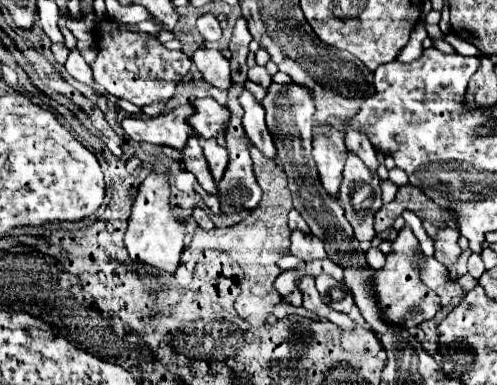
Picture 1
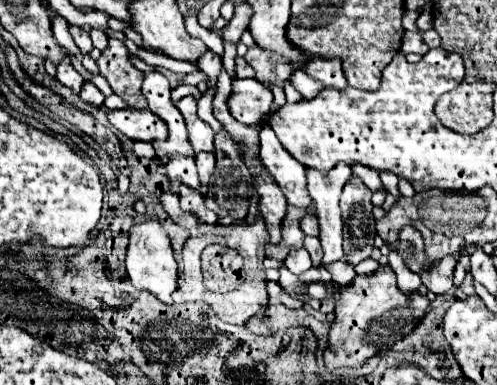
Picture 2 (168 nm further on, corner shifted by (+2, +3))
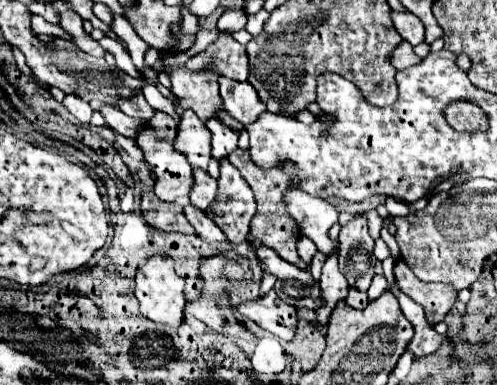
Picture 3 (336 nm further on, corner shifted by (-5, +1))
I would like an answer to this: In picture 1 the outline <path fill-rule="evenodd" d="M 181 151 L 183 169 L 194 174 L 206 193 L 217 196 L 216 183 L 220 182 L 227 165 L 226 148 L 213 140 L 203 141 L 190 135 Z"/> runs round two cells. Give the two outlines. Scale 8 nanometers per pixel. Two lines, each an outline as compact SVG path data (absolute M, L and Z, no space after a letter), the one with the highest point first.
M190 135L181 151L180 161L184 164L183 169L194 174L196 181L206 190L206 193L217 196L218 189L214 179L211 179L209 167L203 155L201 140L196 135Z
M201 140L201 146L210 170L211 179L214 179L214 183L218 183L223 176L223 171L226 170L228 152L225 147L219 146L213 140Z

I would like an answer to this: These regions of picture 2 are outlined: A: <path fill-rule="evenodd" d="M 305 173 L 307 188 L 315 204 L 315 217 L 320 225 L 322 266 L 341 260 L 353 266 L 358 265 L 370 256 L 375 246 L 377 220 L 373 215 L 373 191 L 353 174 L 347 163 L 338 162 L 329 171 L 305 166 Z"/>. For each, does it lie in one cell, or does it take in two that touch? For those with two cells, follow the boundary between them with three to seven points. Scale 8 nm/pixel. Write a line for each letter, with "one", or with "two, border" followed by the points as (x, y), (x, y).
A: two, border (353, 174), (343, 185), (338, 202), (342, 219), (342, 247), (346, 253), (343, 260)

